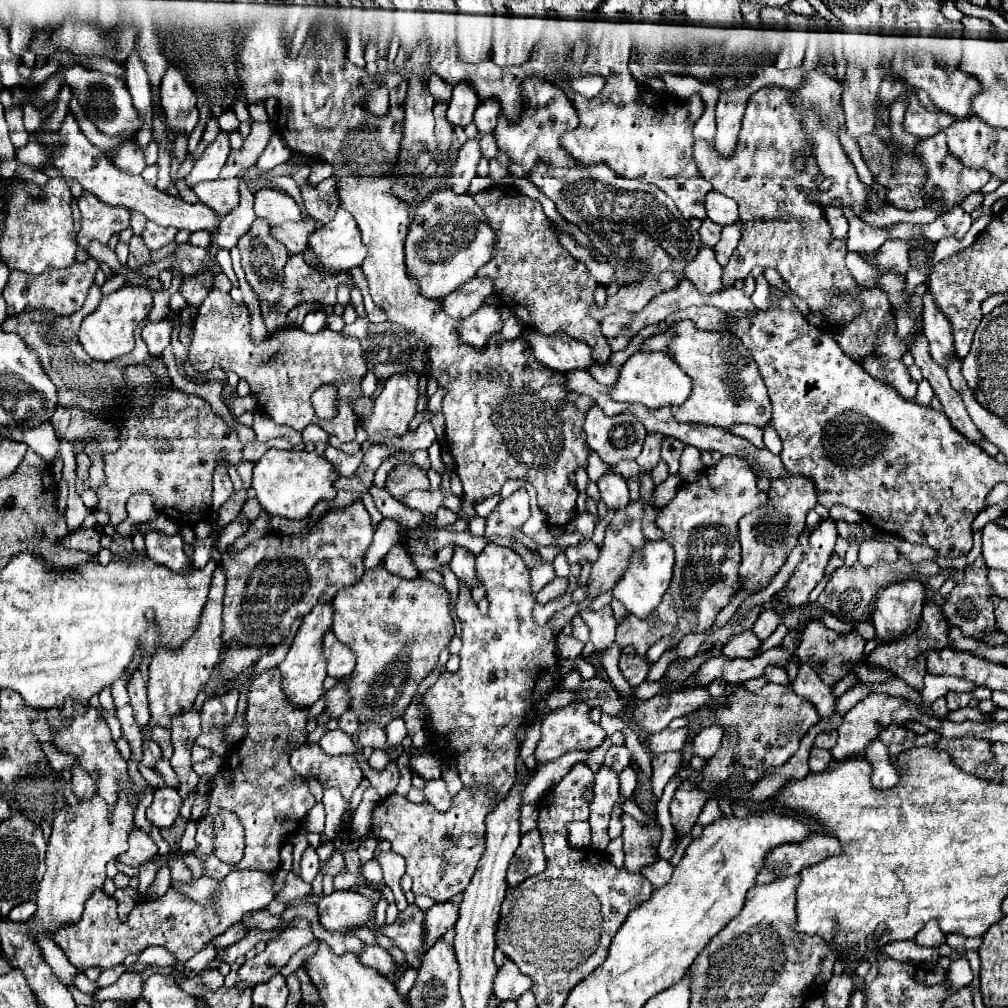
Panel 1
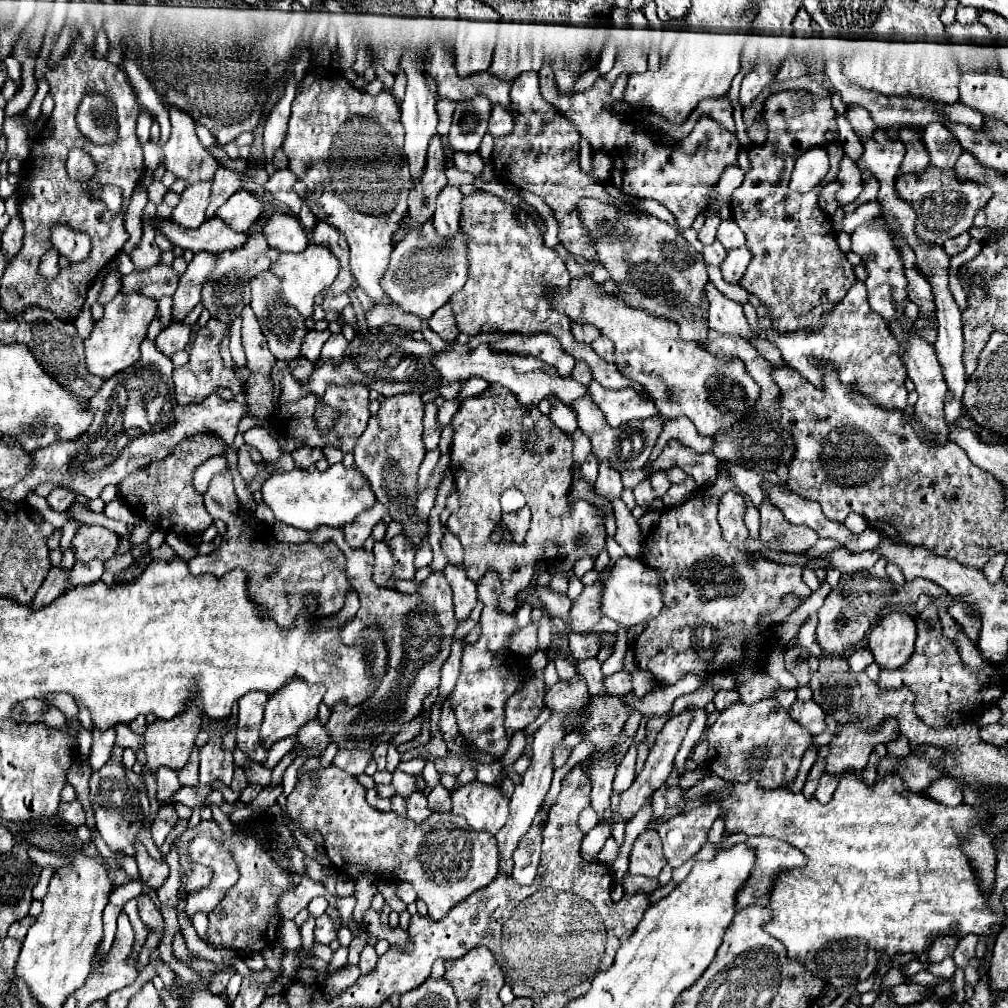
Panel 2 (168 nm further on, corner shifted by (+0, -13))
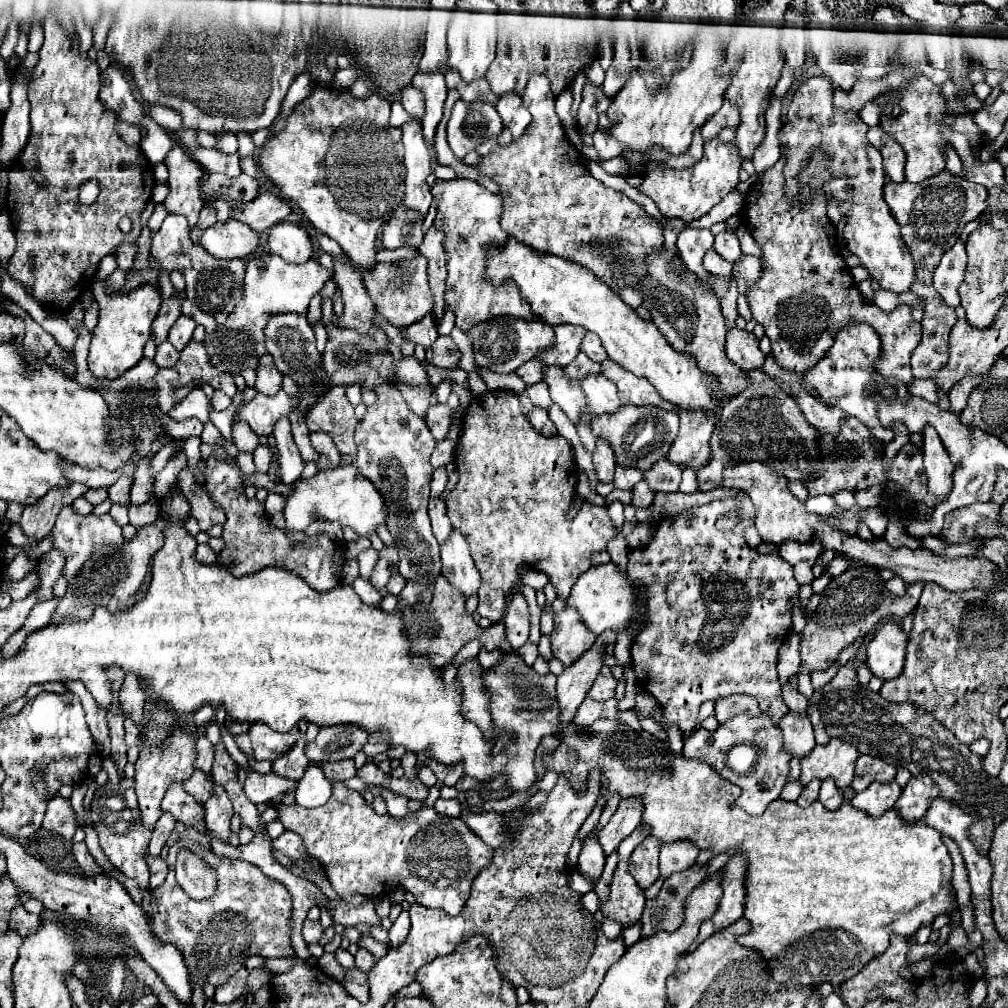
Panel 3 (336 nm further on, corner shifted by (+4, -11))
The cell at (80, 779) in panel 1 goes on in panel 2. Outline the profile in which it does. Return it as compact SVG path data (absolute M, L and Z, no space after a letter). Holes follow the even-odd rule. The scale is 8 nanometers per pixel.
M75 799L71 803L61 803L59 805L59 817L65 821L65 823L71 823L71 825L83 825L85 823L85 811L81 807L81 803Z

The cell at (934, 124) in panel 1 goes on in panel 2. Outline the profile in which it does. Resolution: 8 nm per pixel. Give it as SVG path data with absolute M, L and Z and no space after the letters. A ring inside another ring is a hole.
M899 127L897 137L905 145L905 159L901 163L901 173L919 173L929 167L929 149L917 135L913 127Z

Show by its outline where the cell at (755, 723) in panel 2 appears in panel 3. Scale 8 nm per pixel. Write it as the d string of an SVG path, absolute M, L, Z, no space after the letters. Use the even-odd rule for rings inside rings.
M743 713L743 715L727 721L725 725L719 725L719 729L713 733L709 733L705 729L695 729L693 735L689 735L683 745L683 755L687 759L695 759L695 761L703 761L703 763L711 765L721 777L725 777L731 783L737 783L743 789L739 805L751 815L761 815L765 811L765 807L779 797L783 785L787 783L789 759L791 759L789 753L785 753L785 749L783 749L781 729L775 727L769 721L769 717L765 717L765 715L751 717L749 713ZM741 743L749 743L749 745L757 747L757 761L753 763L753 767L747 775L739 775L727 767L729 749L735 745L741 745Z

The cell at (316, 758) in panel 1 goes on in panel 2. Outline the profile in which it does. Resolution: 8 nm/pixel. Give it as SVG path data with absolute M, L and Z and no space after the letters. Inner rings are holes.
M335 765L323 767L316 772L306 773L287 797L289 815L305 825L305 831L319 829L325 839L325 851L333 867L351 875L353 879L359 873L375 873L391 881L409 881L415 885L417 899L425 901L431 919L443 919L451 907L467 899L473 891L487 887L489 881L497 875L497 841L491 833L473 831L465 819L453 813L433 813L427 821L415 823L407 817L401 817L393 811L382 812L373 809L365 801L365 787L351 777L349 773L337 769Z

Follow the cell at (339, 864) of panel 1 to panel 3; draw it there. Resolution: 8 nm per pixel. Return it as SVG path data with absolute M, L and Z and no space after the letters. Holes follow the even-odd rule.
M285 831L277 839L273 839L273 849L281 851L283 855L287 855L291 859L299 859L299 861L309 859L309 855L305 853L305 845L303 845L301 837L297 837L297 833L293 833L293 831Z

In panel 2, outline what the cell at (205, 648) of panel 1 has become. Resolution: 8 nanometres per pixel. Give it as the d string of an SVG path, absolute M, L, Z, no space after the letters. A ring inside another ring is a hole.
M189 701L185 711L173 719L155 719L147 725L145 755L151 771L157 771L161 765L179 769L187 763L201 727L201 713L197 701Z

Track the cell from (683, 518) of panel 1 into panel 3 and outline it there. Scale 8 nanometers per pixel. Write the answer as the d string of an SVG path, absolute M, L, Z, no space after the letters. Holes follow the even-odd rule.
M715 499L715 501L707 503L707 505L691 507L691 509L681 511L679 515L673 515L673 517L663 519L657 525L655 537L651 539L651 543L647 547L643 547L643 551L641 551L641 547L629 551L627 575L629 575L629 581L633 581L633 585L639 589L641 609L643 609L643 613L641 613L641 631L635 635L633 645L631 645L631 661L633 661L631 665L633 665L635 673L637 673L637 681L641 685L641 689L649 691L657 699L657 703L663 707L665 719L669 723L677 723L685 735L689 735L689 733L695 731L697 711L699 711L699 705L703 701L719 701L719 699L725 699L725 697L731 697L731 695L737 695L737 693L755 697L755 701L759 703L761 711L765 715L773 717L773 725L779 725L779 719L789 713L789 709L787 709L787 705L783 701L783 695L781 695L781 685L777 681L775 665L777 665L777 649L783 645L787 633L791 631L791 623L793 623L793 615L787 609L787 601L793 599L799 593L799 583L793 577L791 565L785 563L785 561L781 561L779 555L759 555L757 551L753 551L747 545L747 541L743 537L743 531L753 523L753 519L755 519L755 509L753 509L753 503L751 501L739 503L739 501L731 501L731 499ZM737 505L739 505L739 517L741 517L739 525L735 525L729 531L717 529L715 527L715 521L727 513L727 507L737 507Z

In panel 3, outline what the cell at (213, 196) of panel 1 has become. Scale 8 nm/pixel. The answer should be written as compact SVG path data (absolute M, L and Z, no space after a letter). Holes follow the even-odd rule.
M259 193L257 199L245 205L245 209L235 209L235 217L257 229L257 233L263 233L265 229L271 229L273 225L287 221L289 215L289 203L281 201L273 193Z

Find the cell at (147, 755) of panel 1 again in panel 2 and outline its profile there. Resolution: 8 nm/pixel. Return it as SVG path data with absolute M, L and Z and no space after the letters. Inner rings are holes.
M159 767L155 779L157 779L157 799L169 803L173 793L181 787L181 783L177 781L175 771L169 769L169 767Z

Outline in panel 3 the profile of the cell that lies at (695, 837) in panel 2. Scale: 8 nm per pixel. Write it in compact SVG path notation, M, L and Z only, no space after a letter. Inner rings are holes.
M681 841L677 845L661 845L659 853L659 867L661 867L661 879L671 877L677 871L689 869L699 855L699 849L693 849L689 841Z

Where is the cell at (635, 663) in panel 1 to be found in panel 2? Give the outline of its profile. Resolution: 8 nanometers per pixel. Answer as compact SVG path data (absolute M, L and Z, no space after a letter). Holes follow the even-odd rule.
M619 671L609 677L605 677L605 689L613 697L627 697L633 687L631 687L631 673L629 671Z

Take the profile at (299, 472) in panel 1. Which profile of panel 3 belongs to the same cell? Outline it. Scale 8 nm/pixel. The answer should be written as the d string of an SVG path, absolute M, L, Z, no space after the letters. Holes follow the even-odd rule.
M353 465L349 467L335 467L331 471L319 471L311 479L299 479L293 485L293 495L287 497L285 505L285 521L287 529L305 531L305 527L317 519L337 521L343 527L355 529L357 535L369 537L377 533L379 525L387 523L387 505L375 485L365 479Z

